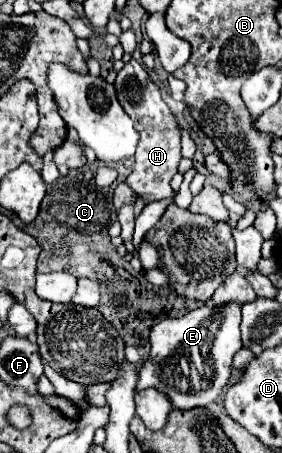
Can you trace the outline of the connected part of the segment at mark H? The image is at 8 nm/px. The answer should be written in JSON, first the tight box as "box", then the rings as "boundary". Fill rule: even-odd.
{"box":[114,58,182,204],"boundary":[[[134,58],[128,64],[124,64],[124,68],[118,72],[114,86],[116,86],[116,94],[118,94],[118,100],[124,108],[124,112],[132,118],[134,128],[140,134],[140,140],[136,146],[134,170],[128,176],[126,184],[138,196],[142,196],[142,200],[146,204],[154,202],[154,200],[170,198],[174,194],[174,190],[170,188],[170,180],[178,172],[178,164],[182,160],[180,126],[178,126],[176,118],[172,116],[168,104],[162,100],[158,86],[148,78],[148,72],[144,70],[144,66],[140,62],[136,62]]]}

